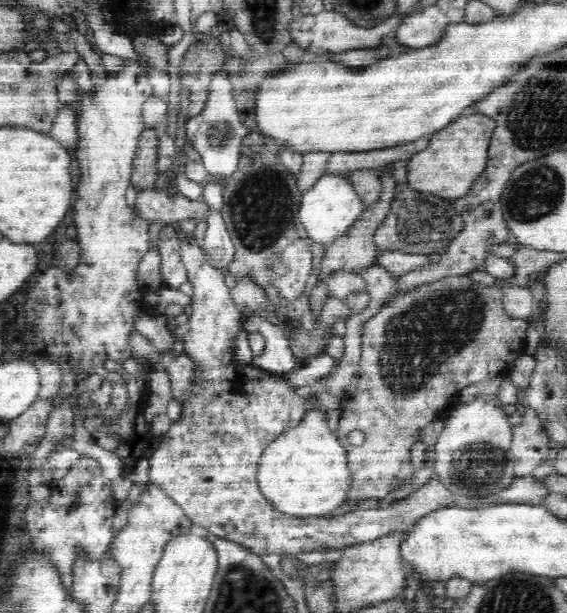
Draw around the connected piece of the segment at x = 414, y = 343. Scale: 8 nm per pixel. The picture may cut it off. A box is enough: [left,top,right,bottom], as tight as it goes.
[338,276,530,505]

